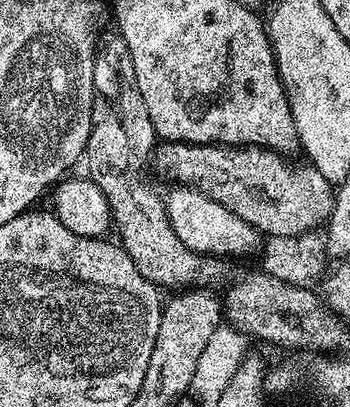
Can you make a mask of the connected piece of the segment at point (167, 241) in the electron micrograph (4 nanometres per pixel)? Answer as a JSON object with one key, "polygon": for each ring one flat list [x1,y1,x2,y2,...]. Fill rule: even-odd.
{"polygon":[[105,31,99,37,96,70,103,75,105,72,109,82,116,84,120,93,112,104,112,112,108,108,93,107,92,129,86,149,87,179,94,181,107,198,115,225,120,226,119,243,150,283,164,290,212,286,215,280,227,278,225,261,190,250,182,238,174,234,174,226,170,224,164,205,165,197,159,196,144,177,144,171,150,168,158,137,154,122,150,122,150,114,146,114,146,102,142,102,142,94,136,85,130,50,119,31,111,31]]}

